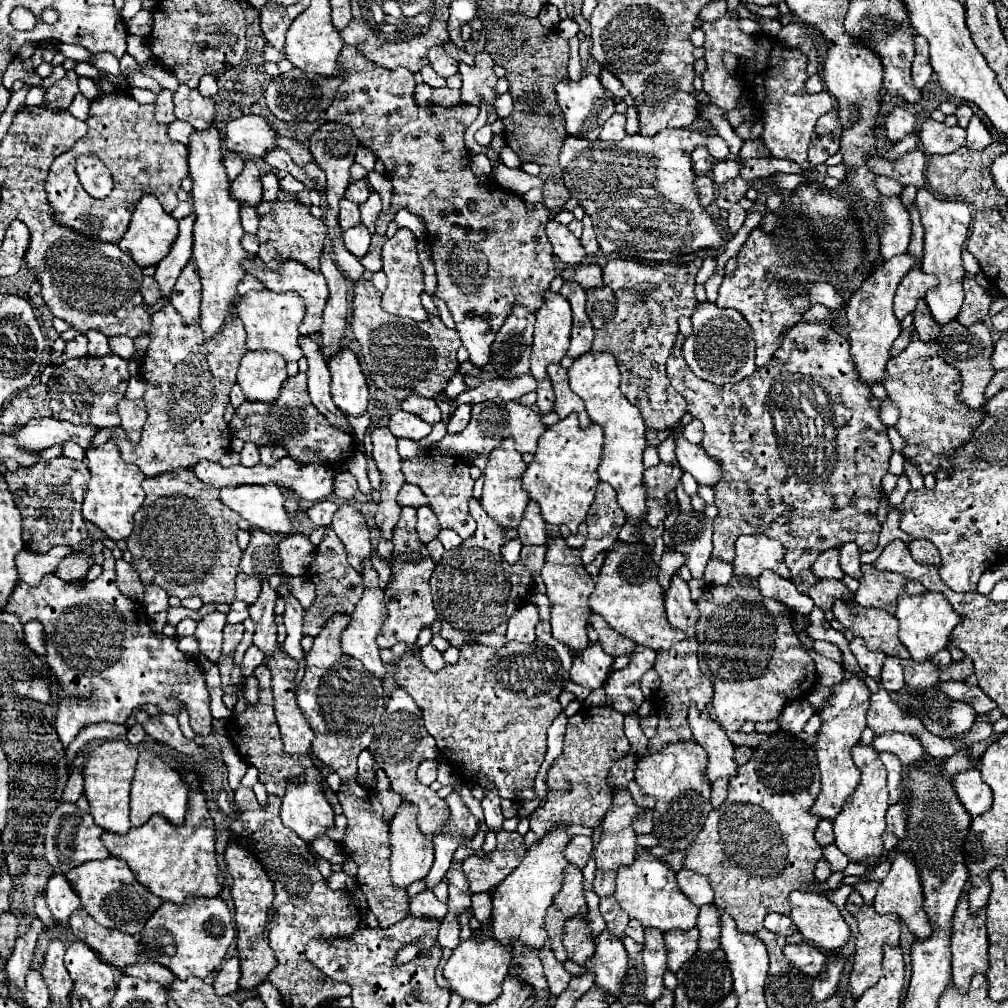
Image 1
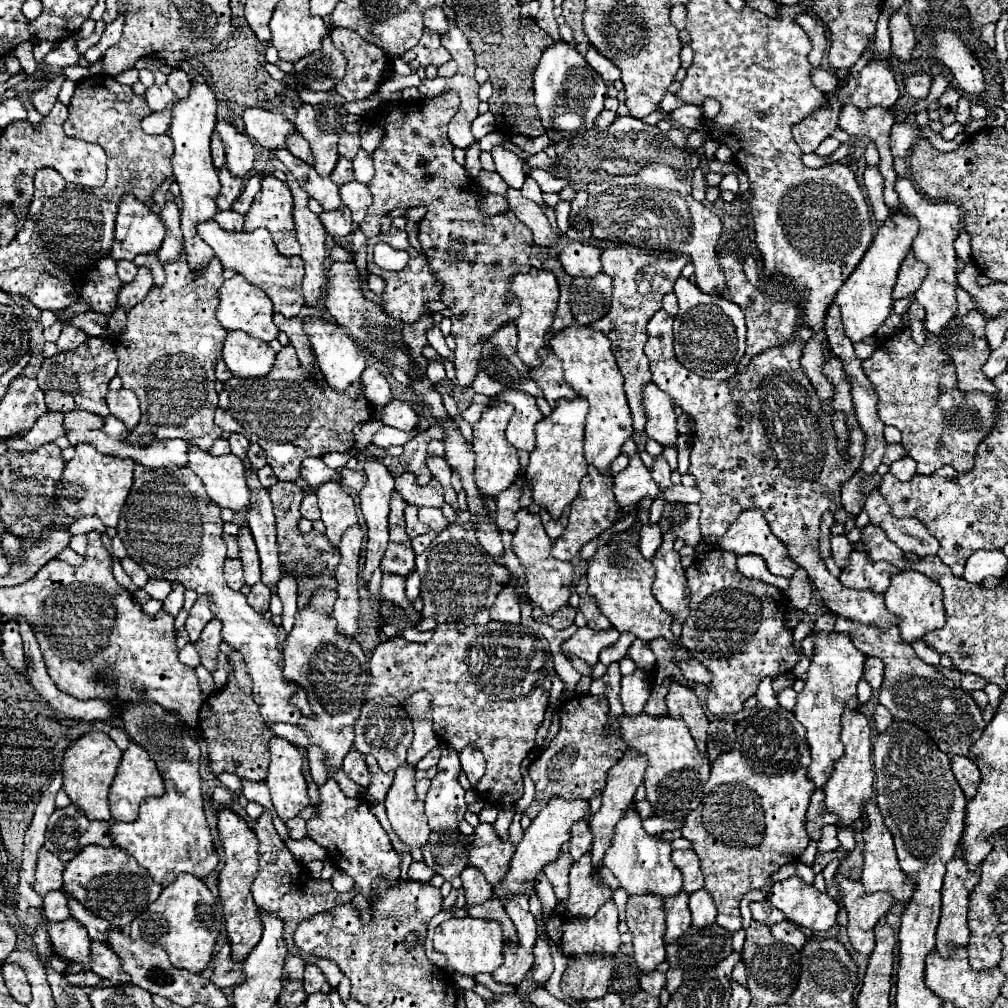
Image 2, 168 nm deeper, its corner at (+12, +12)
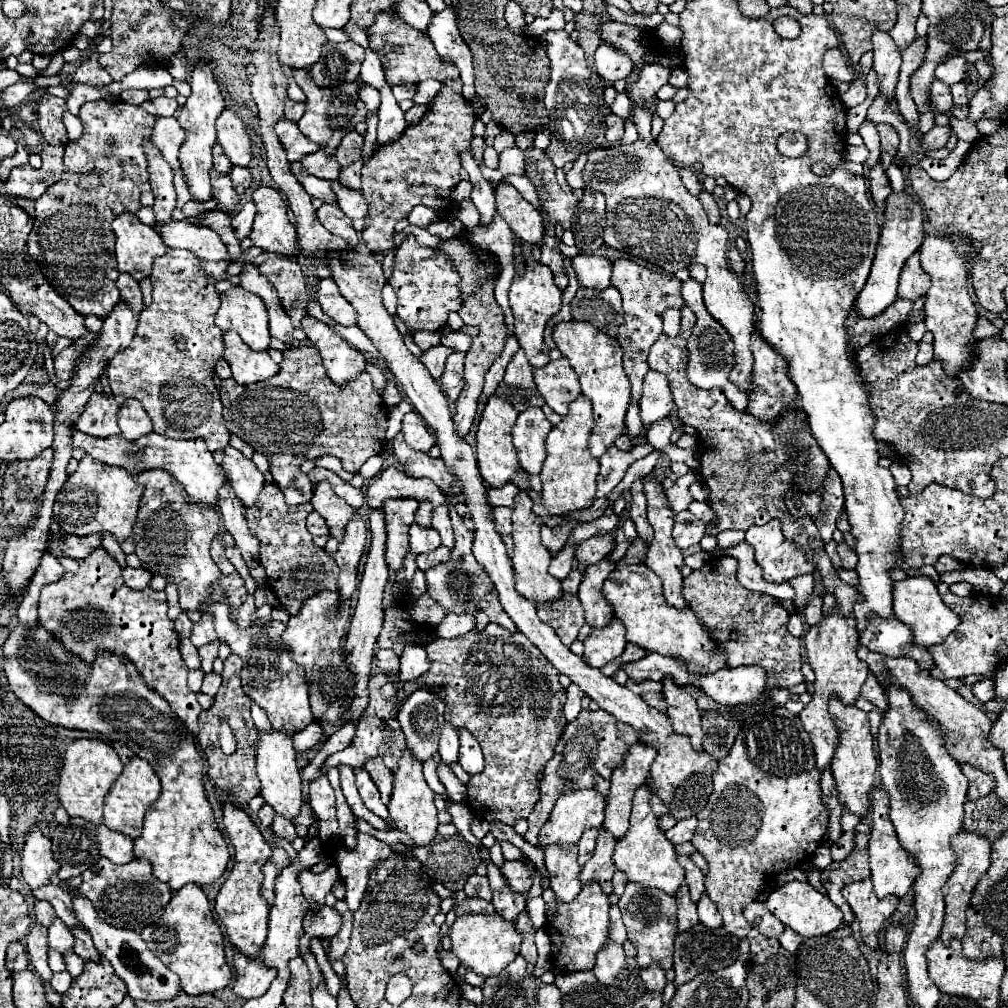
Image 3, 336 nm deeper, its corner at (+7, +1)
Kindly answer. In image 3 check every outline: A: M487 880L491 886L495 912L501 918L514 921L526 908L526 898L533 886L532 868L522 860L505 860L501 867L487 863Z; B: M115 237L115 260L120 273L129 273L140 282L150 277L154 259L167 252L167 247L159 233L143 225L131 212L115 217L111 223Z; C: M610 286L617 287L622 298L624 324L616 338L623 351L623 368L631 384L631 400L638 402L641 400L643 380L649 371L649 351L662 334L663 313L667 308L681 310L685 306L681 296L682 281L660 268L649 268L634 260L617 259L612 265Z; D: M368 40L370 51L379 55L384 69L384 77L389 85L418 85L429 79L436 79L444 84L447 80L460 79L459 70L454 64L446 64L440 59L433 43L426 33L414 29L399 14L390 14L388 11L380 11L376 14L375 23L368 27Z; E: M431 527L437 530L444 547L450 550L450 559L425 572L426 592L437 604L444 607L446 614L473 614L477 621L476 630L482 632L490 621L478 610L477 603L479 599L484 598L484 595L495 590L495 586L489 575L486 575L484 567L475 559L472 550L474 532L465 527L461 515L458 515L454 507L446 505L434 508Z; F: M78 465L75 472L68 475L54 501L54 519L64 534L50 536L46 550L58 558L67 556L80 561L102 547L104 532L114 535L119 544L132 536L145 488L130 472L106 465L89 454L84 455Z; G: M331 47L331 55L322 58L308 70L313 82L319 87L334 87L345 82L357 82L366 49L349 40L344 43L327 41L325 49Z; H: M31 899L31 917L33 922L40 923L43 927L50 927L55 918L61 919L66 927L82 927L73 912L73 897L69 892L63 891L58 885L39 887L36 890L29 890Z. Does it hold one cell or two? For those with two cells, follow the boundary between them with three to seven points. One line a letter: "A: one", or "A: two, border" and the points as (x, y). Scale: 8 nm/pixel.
A: two, border (500, 867), (501, 875), (508, 884), (514, 890), (523, 892), (526, 895)
B: one
C: one
D: one
E: two, border (449, 507), (449, 517), (454, 539), (451, 550)
F: two, border (64, 534), (77, 534), (79, 536), (96, 532), (101, 534)
G: one
H: two, border (33, 899), (47, 901), (52, 906), (56, 917)

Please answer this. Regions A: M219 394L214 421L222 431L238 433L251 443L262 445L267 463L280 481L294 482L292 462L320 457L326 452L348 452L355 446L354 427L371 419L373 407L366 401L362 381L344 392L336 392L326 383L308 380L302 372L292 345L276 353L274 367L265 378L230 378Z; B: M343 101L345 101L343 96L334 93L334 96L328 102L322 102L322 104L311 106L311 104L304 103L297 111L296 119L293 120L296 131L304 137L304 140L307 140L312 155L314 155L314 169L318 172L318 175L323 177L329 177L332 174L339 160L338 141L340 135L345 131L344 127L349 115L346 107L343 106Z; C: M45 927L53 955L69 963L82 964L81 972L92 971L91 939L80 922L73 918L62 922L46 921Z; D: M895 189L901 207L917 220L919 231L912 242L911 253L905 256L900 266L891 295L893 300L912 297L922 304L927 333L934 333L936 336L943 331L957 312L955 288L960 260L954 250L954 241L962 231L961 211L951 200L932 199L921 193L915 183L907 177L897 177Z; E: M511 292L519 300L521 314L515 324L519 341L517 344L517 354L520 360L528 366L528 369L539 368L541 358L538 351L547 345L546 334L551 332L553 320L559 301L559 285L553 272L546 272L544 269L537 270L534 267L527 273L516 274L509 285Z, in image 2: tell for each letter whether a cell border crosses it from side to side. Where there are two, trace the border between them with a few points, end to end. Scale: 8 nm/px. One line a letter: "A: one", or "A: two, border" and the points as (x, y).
A: one
B: one
C: one
D: two, border (911, 253), (921, 260), (926, 267), (923, 280), (912, 296)
E: one

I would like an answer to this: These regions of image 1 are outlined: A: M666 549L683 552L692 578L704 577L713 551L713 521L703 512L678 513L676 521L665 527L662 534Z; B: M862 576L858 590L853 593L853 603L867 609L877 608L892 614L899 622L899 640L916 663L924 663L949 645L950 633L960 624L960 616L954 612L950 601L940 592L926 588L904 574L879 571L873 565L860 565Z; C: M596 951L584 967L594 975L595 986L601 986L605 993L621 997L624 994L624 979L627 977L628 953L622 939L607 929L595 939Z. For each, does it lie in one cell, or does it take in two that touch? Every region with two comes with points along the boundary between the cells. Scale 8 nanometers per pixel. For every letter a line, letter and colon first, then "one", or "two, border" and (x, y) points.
A: one
B: two, border (925, 591), (912, 594), (902, 593), (896, 599), (893, 615)
C: one

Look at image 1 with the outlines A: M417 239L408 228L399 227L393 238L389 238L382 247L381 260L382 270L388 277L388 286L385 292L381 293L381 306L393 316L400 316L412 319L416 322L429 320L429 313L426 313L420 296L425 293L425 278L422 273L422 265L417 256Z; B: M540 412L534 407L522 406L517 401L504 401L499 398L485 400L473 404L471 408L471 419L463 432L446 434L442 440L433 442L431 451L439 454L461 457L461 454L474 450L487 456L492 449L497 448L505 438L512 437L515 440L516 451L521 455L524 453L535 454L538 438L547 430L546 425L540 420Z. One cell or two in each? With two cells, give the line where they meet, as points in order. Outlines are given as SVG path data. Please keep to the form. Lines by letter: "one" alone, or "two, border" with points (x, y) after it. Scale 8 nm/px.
A: one
B: one

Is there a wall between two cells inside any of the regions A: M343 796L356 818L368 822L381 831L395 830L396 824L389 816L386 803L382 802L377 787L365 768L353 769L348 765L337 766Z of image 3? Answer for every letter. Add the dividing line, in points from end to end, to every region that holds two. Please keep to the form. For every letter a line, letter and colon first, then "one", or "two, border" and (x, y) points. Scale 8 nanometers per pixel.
A: two, border (354, 769), (355, 786), (363, 804), (392, 829)

